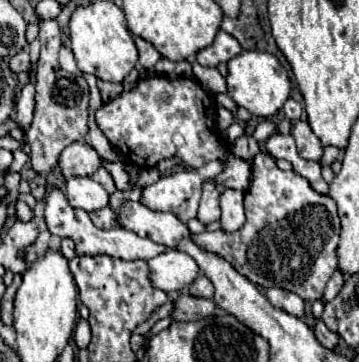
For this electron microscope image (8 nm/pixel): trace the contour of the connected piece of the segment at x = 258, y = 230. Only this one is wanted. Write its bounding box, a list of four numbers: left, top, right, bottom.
[193,153,341,303]

